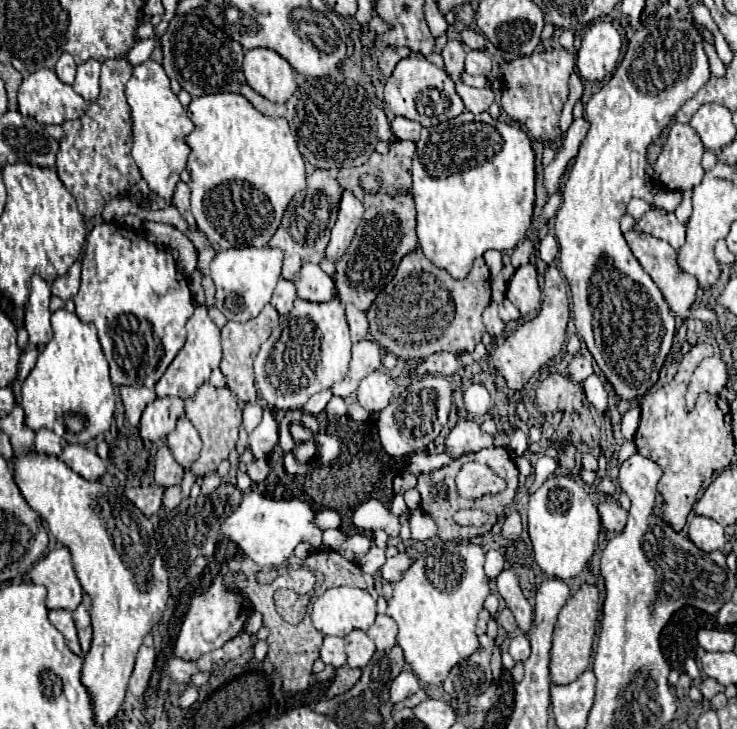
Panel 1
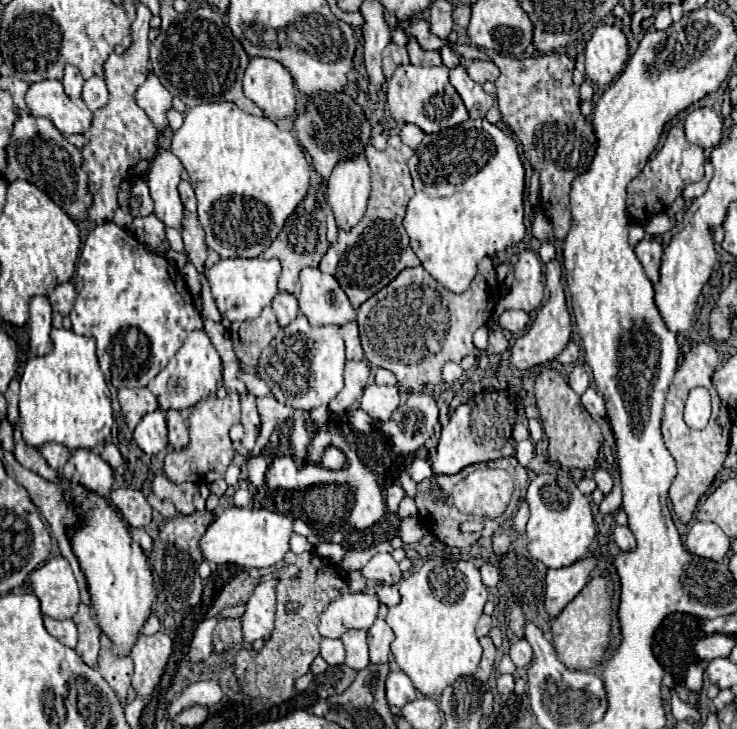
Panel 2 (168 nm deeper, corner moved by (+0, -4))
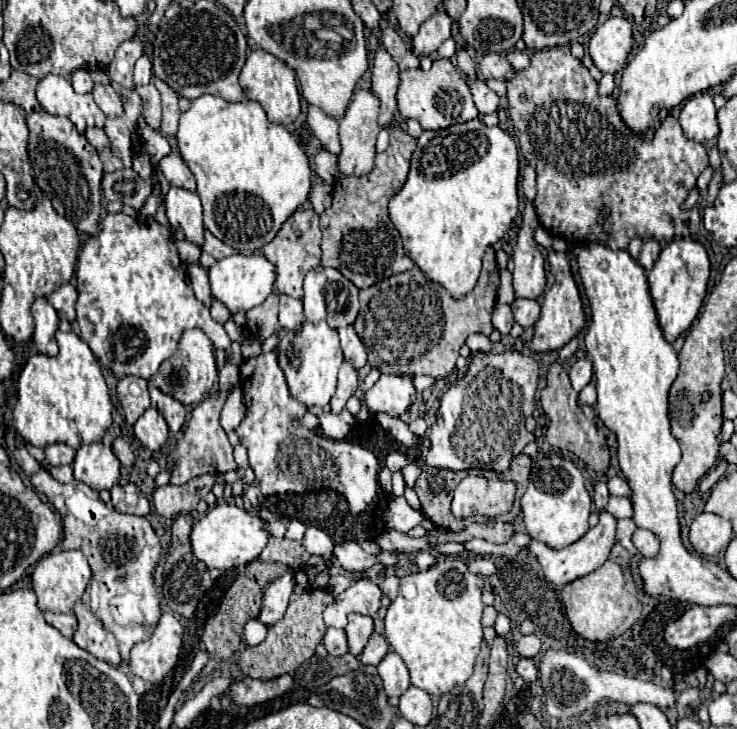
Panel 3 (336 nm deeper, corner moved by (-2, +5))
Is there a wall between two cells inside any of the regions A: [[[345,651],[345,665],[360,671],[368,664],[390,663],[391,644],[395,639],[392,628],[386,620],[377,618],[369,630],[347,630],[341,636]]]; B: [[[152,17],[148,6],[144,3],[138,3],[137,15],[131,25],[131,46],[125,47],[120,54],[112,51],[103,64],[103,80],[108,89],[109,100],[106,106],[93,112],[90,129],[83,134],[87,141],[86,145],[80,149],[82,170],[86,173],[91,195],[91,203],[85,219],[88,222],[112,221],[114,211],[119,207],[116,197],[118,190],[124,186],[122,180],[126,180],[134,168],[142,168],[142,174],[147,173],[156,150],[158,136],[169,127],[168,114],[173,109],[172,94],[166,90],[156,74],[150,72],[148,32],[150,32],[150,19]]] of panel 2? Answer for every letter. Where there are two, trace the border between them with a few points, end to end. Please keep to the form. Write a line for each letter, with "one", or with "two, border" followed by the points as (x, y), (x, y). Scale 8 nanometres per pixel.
A: two, border (367, 631), (366, 643), (370, 663)
B: two, border (149, 71), (143, 82), (133, 93), (133, 100), (151, 121), (158, 135)

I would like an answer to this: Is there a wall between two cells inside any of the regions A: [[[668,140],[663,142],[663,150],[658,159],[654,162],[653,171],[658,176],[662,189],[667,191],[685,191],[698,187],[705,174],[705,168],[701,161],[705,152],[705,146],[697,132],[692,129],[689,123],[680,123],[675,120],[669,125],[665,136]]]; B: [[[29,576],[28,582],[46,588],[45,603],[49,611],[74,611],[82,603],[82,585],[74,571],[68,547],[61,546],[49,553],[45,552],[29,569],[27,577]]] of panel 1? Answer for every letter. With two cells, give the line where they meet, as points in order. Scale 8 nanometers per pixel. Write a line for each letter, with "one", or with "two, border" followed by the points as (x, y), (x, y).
A: one
B: one

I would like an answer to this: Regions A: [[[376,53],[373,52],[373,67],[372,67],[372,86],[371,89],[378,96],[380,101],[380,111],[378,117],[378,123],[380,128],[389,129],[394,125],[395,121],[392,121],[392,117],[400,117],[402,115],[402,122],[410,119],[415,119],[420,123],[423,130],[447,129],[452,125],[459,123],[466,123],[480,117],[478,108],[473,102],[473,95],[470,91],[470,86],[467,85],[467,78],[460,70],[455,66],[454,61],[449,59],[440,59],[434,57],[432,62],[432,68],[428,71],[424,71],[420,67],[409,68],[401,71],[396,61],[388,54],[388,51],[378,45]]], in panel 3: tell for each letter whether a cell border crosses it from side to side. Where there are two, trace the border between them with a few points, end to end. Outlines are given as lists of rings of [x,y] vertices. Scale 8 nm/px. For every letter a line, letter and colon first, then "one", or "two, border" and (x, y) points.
A: two, border (401, 71), (398, 76), (396, 91), (397, 114)

